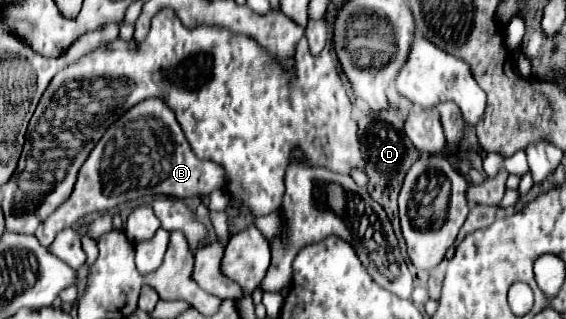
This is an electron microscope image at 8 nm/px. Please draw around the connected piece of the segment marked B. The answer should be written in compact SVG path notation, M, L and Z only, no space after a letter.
M147 99L123 113L105 131L79 169L71 197L39 225L35 237L43 247L49 247L59 231L75 227L91 213L103 213L145 195L165 195L177 199L195 197L199 193L209 195L215 191L215 181L225 181L223 167L197 159L173 111L161 99Z

